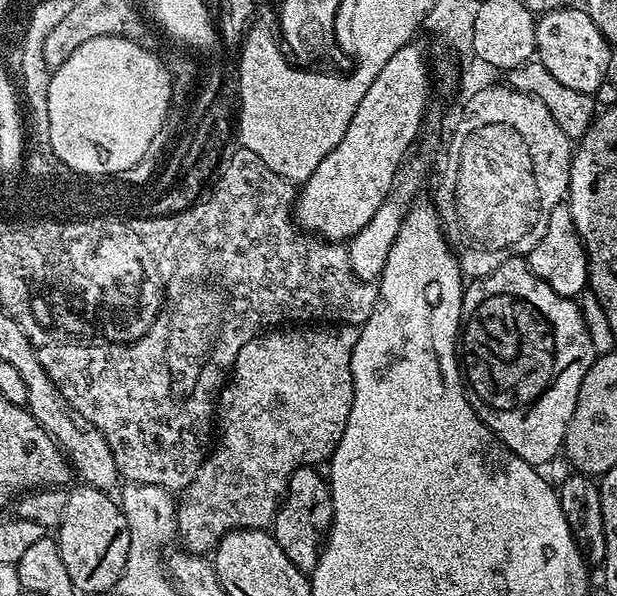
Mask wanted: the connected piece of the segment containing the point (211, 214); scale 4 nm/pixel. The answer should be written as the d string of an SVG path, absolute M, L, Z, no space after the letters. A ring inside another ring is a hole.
M243 147L241 154L235 157L232 167L228 168L214 199L207 202L207 207L203 207L203 215L199 215L199 227L203 227L203 231L199 231L199 235L203 235L203 239L195 239L195 251L192 251L191 255L187 255L187 260L183 260L183 271L179 271L176 279L172 282L171 304L167 307L167 312L161 320L167 323L167 328L161 327L159 329L159 333L165 333L165 335L159 335L159 337L167 337L167 339L147 339L143 336L136 343L128 344L54 343L37 349L41 367L49 373L50 379L60 389L68 391L68 404L74 408L78 416L88 426L95 427L105 437L105 441L111 447L113 461L117 461L117 469L126 482L161 485L172 493L182 492L183 488L191 484L193 477L199 472L199 467L207 460L209 448L213 443L211 419L213 423L217 415L219 392L228 382L235 365L237 353L241 353L241 349L250 339L268 329L275 329L286 324L283 323L286 319L295 319L291 321L326 321L331 325L336 323L362 325L369 317L369 313L373 313L375 302L379 296L378 286L375 283L364 283L363 280L355 276L351 268L351 258L342 242L322 239L297 226L293 218L296 198L296 184L290 183L289 180L277 173L273 173L273 169L269 169L269 165L265 165L265 161L261 161L261 157L257 157L257 153Z

